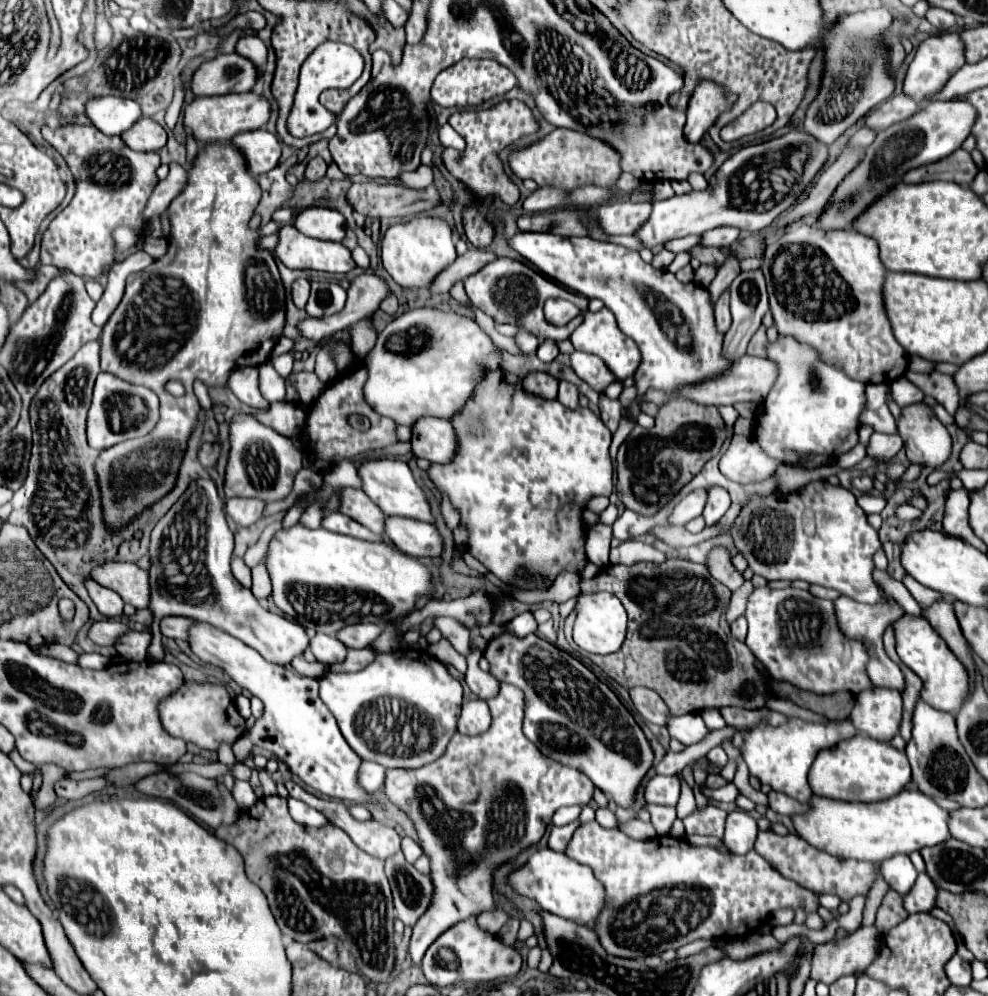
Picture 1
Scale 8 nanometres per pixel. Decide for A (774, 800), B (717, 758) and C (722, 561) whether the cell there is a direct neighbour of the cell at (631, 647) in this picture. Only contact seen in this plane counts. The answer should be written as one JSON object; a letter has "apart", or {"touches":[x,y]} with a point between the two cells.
{"A":"apart","B":"apart","C":{"touches":[715,578]}}

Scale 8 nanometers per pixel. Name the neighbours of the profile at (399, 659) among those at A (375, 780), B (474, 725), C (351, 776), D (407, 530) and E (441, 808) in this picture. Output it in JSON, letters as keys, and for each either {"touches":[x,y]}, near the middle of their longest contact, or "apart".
{"A":{"touches":[377,762]},"B":{"touches":[458,716]},"C":{"touches":[337,723]},"D":"apart","E":{"touches":[426,763]}}

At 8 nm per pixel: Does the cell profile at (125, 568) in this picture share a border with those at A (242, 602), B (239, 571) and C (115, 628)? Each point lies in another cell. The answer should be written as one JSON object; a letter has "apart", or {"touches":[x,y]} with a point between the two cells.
{"A":{"touches":[149,588]},"B":"apart","C":"apart"}

